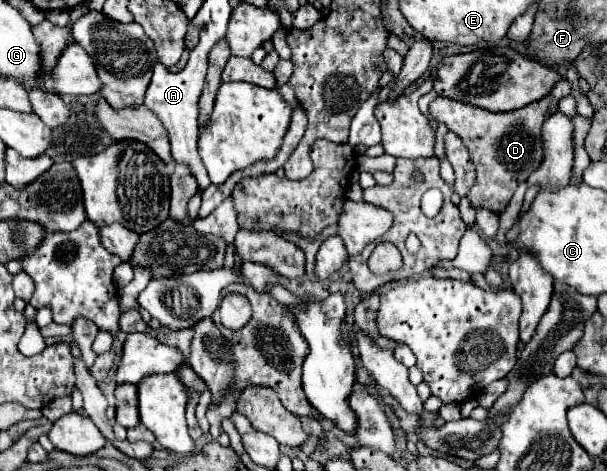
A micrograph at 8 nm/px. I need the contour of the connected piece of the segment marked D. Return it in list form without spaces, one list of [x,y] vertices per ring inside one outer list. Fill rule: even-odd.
[[[566,79],[558,81],[554,91],[544,99],[526,105],[518,111],[492,113],[480,107],[466,105],[462,101],[450,101],[448,97],[438,97],[430,103],[430,113],[436,121],[444,121],[450,131],[454,131],[470,151],[476,165],[476,183],[468,193],[472,205],[500,213],[510,203],[516,187],[528,179],[528,175],[542,163],[542,121],[558,111],[558,101],[570,95],[570,83]]]

